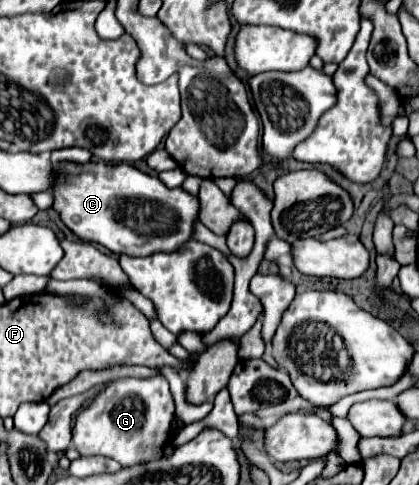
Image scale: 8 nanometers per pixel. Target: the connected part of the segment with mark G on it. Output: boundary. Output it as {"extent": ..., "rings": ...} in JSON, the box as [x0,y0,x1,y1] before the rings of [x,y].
{"extent":[73,375,175,467],"rings":[[[163,375],[151,379],[115,379],[91,401],[89,407],[77,413],[73,445],[81,455],[111,457],[121,467],[143,465],[151,459],[159,459],[163,455],[163,447],[175,437],[171,429],[173,419],[175,403]]]}

